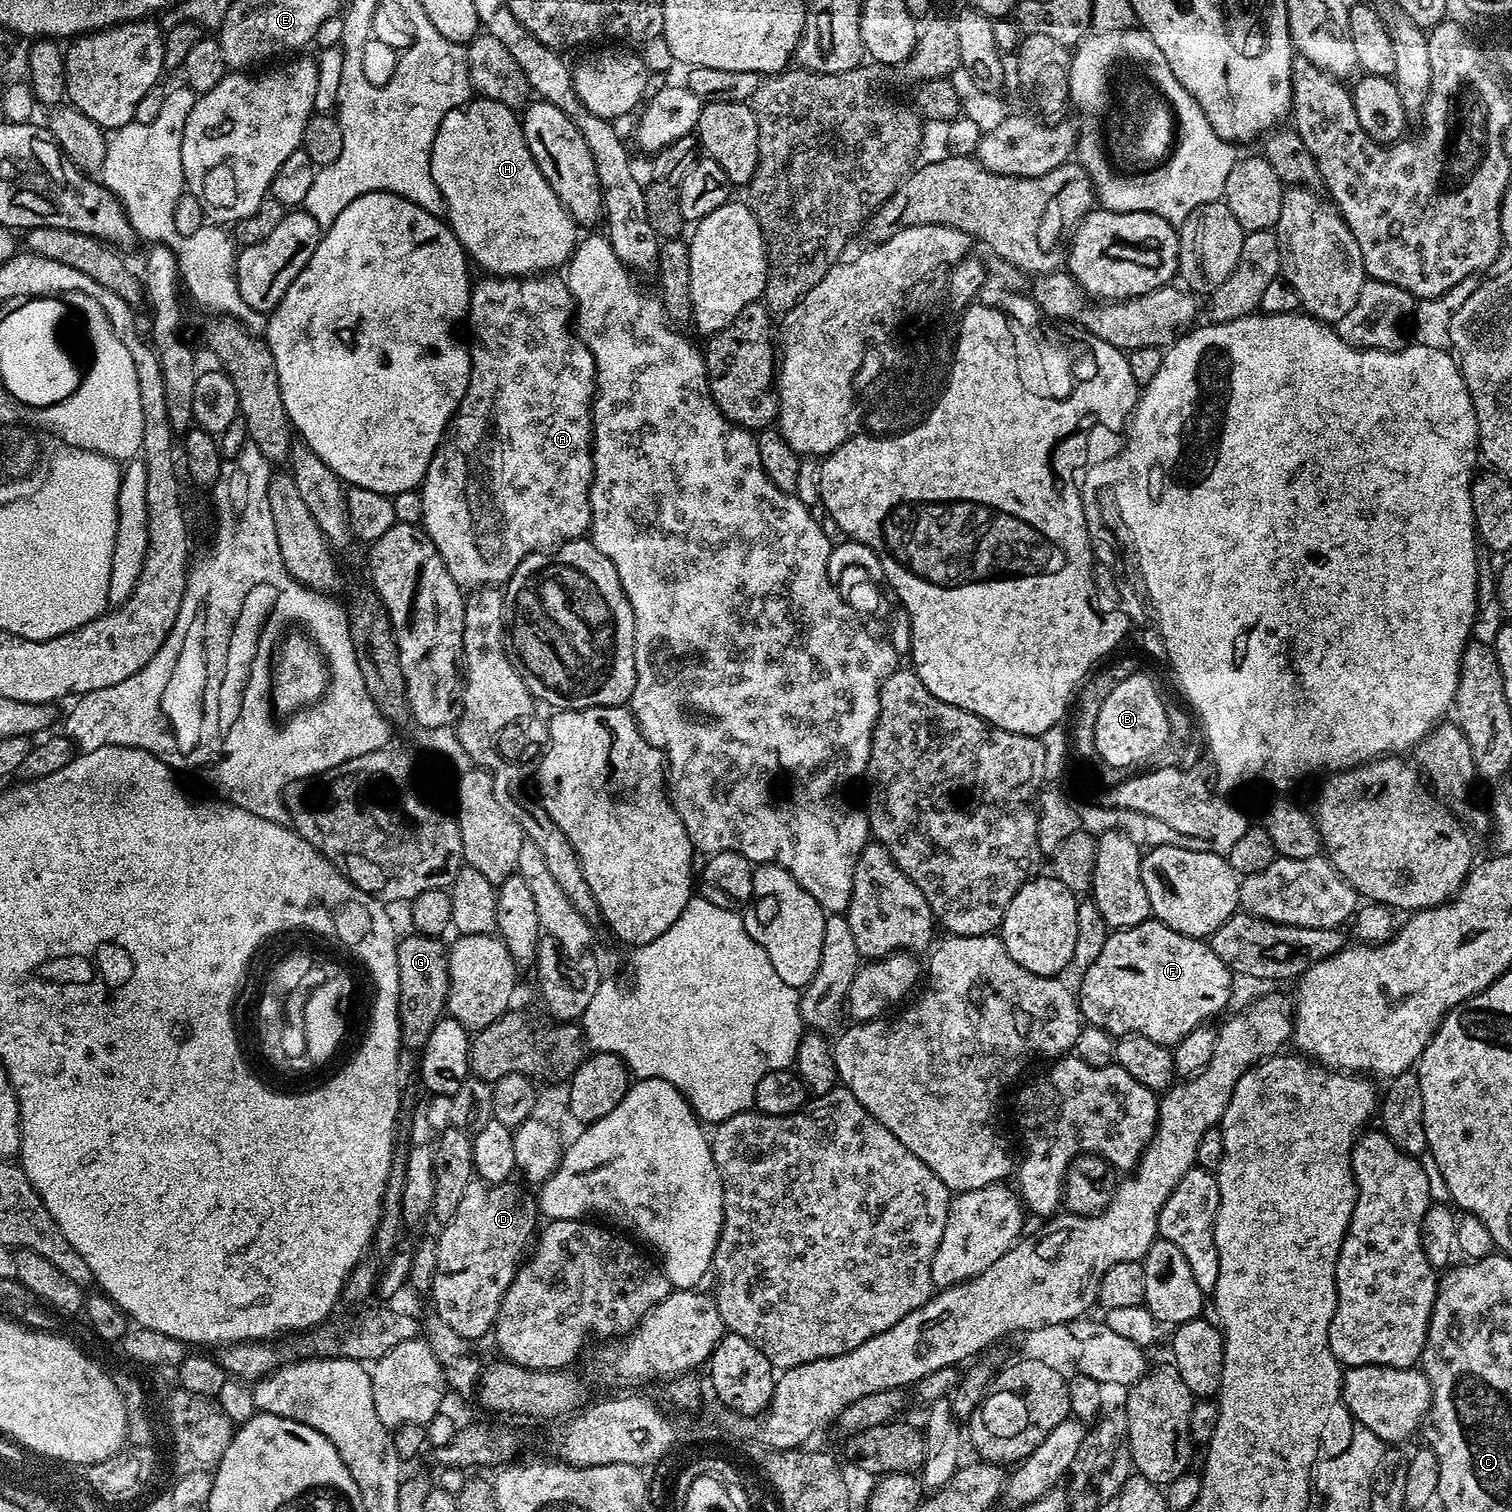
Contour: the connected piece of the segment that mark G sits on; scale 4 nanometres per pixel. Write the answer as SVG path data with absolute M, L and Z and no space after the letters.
M411 934L396 945L400 991L400 1043L405 1049L423 1049L430 1030L445 1015L448 1006L448 948L443 939Z

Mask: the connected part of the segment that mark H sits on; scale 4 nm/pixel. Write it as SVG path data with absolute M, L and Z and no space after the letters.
M472 98L469 99L468 103L450 110L450 114L446 114L446 118L442 118L442 122L438 126L438 134L434 138L434 146L430 154L430 174L434 178L434 182L444 199L447 223L450 225L452 233L458 238L458 242L464 247L469 261L475 267L477 264L478 267L485 268L483 270L485 273L493 276L523 278L537 274L548 274L553 270L563 269L568 261L571 260L572 252L576 249L578 243L578 235L576 236L578 225L573 220L572 215L562 206L558 194L554 194L554 190L550 190L550 182L546 182L542 170L538 170L538 162L534 162L534 158L526 146L524 129L521 121L518 119L517 113L513 109L507 108L502 102Z

